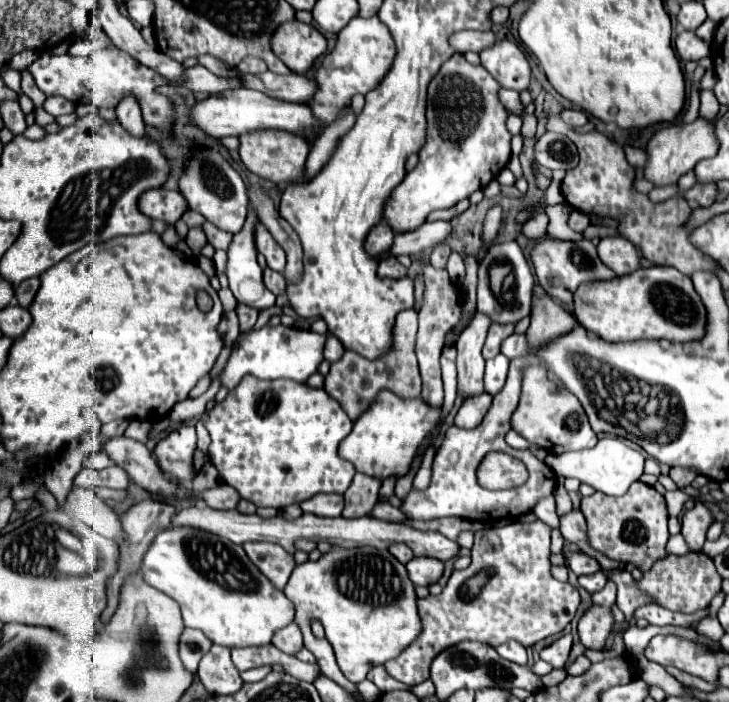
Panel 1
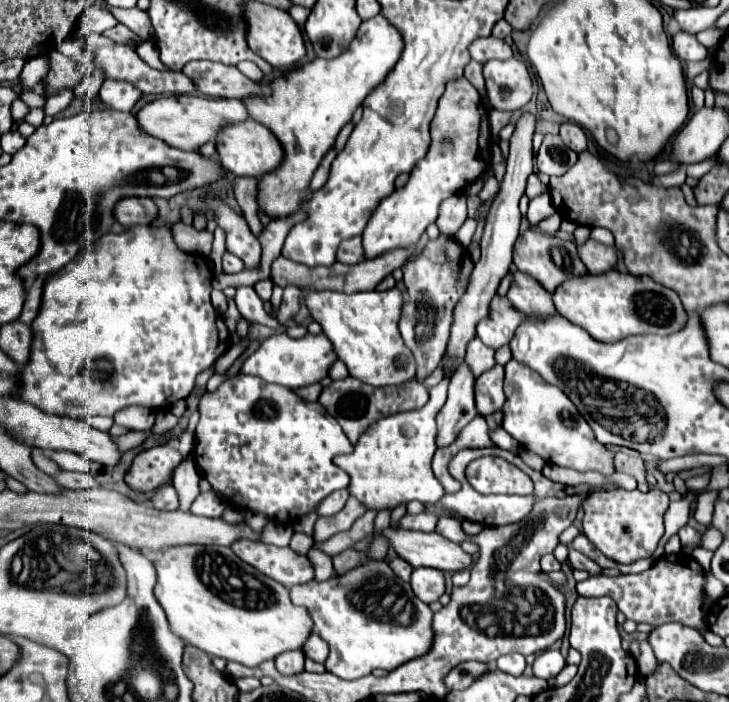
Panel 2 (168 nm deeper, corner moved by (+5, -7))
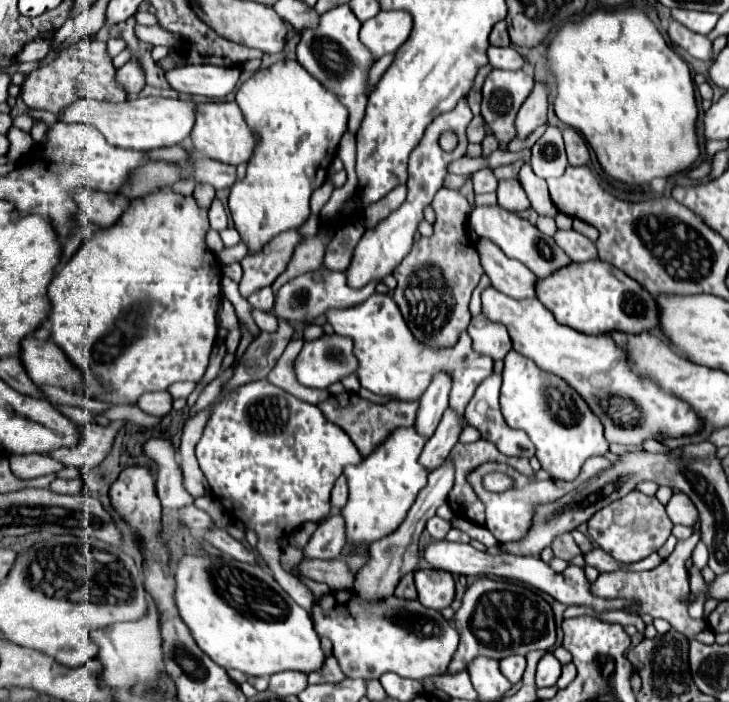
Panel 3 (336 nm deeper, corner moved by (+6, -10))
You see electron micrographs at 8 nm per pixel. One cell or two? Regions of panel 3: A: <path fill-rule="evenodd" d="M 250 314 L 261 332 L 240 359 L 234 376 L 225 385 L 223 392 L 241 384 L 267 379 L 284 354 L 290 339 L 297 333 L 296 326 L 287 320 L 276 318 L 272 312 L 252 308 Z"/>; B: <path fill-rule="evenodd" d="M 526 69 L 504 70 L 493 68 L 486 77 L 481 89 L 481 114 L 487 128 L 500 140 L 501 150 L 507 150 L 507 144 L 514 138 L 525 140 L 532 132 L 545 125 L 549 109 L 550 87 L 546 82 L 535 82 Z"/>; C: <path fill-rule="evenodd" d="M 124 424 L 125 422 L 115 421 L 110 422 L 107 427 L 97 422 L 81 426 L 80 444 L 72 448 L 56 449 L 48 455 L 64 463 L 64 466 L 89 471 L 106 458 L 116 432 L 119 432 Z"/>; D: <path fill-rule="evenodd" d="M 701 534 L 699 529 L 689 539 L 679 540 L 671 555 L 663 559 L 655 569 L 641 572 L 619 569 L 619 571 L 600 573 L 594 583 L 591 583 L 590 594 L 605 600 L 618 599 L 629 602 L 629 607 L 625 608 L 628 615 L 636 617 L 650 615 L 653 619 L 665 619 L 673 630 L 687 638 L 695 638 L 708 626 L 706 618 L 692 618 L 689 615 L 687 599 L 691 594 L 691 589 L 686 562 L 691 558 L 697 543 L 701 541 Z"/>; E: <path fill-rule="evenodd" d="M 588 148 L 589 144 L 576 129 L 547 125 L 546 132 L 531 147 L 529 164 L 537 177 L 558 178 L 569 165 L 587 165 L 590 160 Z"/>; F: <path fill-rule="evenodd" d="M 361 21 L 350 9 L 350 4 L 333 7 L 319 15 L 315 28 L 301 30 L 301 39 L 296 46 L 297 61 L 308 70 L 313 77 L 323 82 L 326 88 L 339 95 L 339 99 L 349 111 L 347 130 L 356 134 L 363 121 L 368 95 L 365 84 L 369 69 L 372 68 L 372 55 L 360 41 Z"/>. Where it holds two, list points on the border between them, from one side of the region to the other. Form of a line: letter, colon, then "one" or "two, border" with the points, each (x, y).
A: two, border (277, 318), (277, 327), (274, 331), (261, 332)
B: two, border (535, 82), (515, 114), (513, 127), (516, 137)
C: one
D: one
E: two, border (562, 127), (562, 139), (566, 159), (569, 164)
F: one

